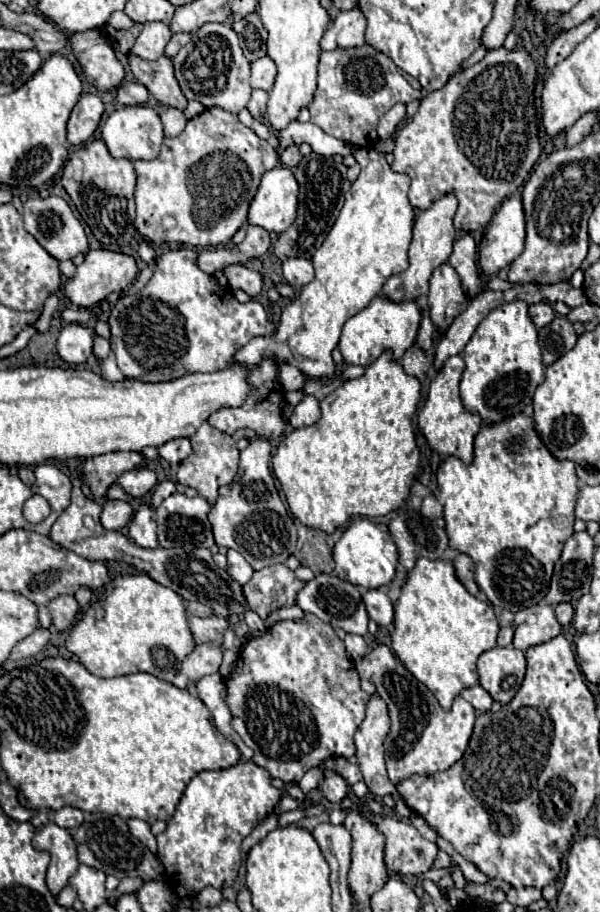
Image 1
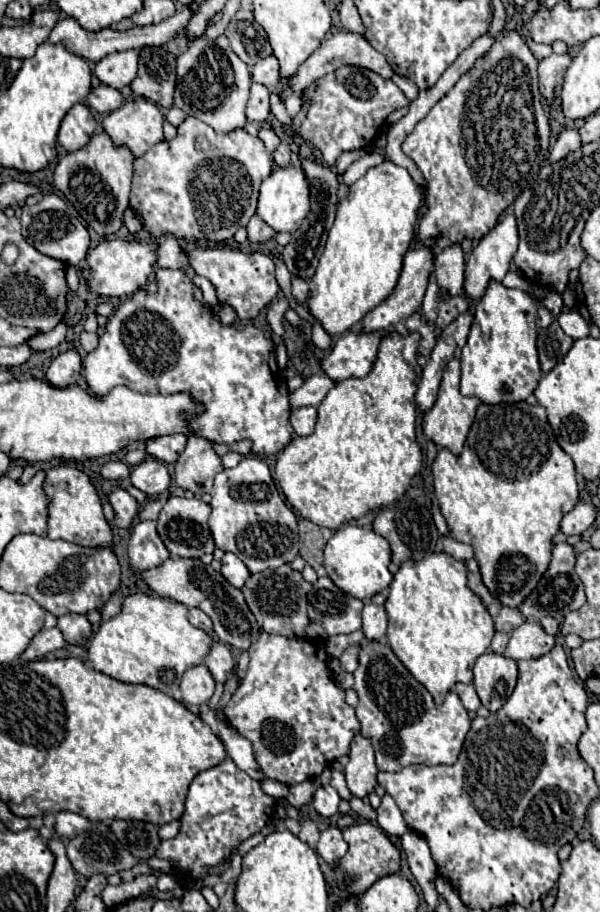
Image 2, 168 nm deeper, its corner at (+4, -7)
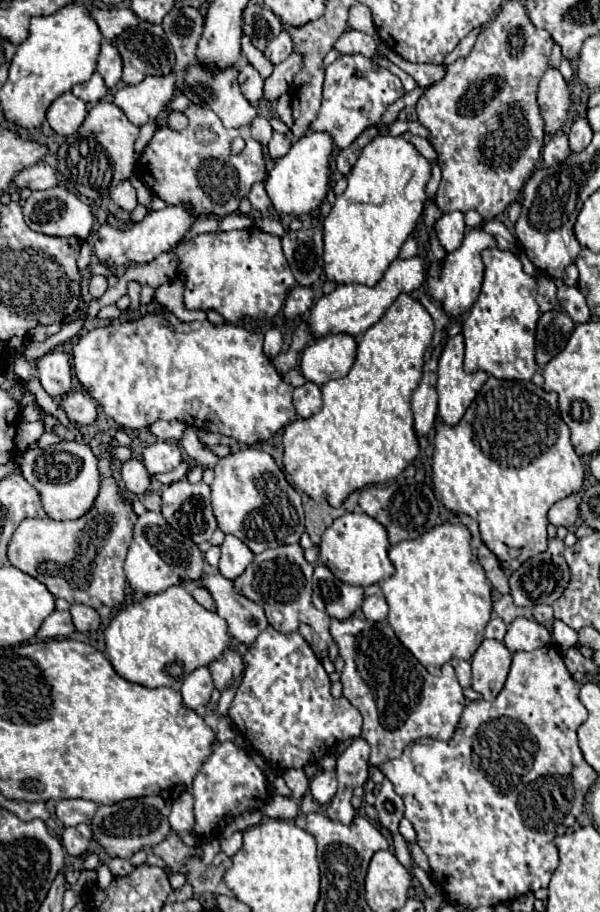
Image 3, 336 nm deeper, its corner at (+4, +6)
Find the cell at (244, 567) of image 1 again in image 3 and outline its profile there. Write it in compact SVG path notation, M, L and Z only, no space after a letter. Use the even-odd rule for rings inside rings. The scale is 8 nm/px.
M227 535L221 545L221 561L219 561L221 575L225 575L227 579L237 579L251 561L253 553L249 551L249 547L237 537Z

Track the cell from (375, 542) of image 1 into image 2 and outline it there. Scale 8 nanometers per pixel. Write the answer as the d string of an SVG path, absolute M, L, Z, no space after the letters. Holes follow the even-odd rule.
M345 524L339 528L327 542L325 546L325 570L329 578L347 594L365 600L381 590L385 590L391 584L391 572L389 572L389 562L391 562L391 548L389 542L375 534L373 530L355 524Z

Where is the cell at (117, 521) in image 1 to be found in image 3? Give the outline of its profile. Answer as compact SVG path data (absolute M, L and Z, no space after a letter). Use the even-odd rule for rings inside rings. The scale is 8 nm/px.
M131 459L121 467L121 481L125 489L133 495L143 495L151 485L151 477L139 459Z

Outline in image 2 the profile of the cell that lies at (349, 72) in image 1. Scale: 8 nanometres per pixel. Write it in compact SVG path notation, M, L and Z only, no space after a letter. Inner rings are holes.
M343 66L321 80L315 80L305 90L303 100L305 98L311 98L311 106L299 132L305 142L321 152L321 160L327 166L333 166L343 152L369 148L387 116L397 108L409 106L407 96L393 84L393 80L385 80L379 74L357 66Z

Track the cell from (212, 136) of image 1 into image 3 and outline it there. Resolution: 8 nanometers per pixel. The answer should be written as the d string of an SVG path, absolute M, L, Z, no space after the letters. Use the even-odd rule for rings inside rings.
M189 105L183 115L189 119L187 127L181 131L159 127L149 141L147 149L141 153L137 161L137 177L149 187L149 191L163 199L167 205L191 205L193 213L215 215L215 217L227 217L237 211L239 201L247 197L251 191L251 185L265 179L265 151L263 145L251 139L251 129L239 127L239 129L227 129L219 121L219 117L203 109L199 105ZM203 125L217 133L215 141L199 143L195 139L195 129ZM241 135L245 139L245 149L239 155L231 153L233 139Z

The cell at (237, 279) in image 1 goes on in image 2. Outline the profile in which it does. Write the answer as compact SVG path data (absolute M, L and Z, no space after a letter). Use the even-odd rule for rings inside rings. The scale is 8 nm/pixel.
M197 248L191 250L187 256L195 274L205 276L215 286L219 302L231 306L241 322L251 322L253 318L257 318L259 312L267 308L267 304L279 292L279 284L275 280L275 264L265 254L245 254L235 248Z

